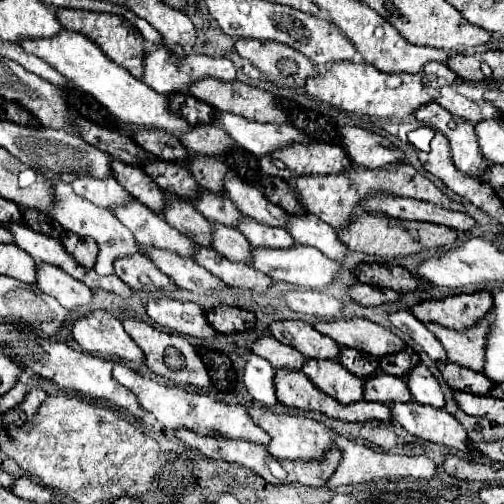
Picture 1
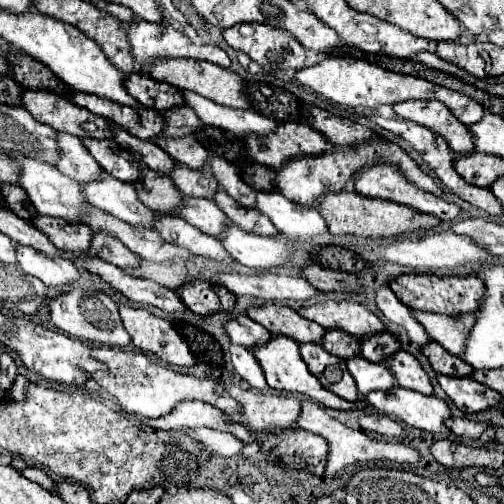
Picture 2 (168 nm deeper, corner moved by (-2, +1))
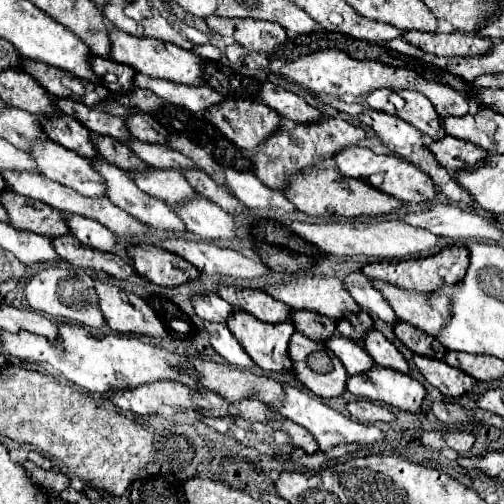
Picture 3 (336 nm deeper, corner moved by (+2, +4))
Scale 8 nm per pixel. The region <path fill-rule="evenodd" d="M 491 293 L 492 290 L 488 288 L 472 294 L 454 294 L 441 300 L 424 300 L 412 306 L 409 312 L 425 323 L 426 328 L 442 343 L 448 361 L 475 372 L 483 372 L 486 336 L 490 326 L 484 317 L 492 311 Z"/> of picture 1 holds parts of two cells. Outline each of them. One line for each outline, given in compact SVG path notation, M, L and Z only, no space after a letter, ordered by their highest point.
M482 289L472 294L454 294L444 299L424 300L409 312L423 323L434 322L452 330L466 330L492 311L492 290Z
M486 318L466 330L459 331L434 322L425 323L425 326L442 343L448 361L475 372L483 372L486 336L490 326Z

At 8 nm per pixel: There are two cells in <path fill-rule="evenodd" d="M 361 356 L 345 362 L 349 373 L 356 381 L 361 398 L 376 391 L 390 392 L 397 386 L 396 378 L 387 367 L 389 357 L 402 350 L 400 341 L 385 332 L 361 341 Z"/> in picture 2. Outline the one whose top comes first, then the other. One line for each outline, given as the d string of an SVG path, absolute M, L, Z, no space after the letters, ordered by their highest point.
M389 332L370 336L368 340L361 341L360 346L361 357L371 363L387 364L389 357L402 350L400 341Z
M355 357L345 362L349 373L356 381L361 398L376 391L390 392L397 386L396 378L384 363L371 363L364 357Z

